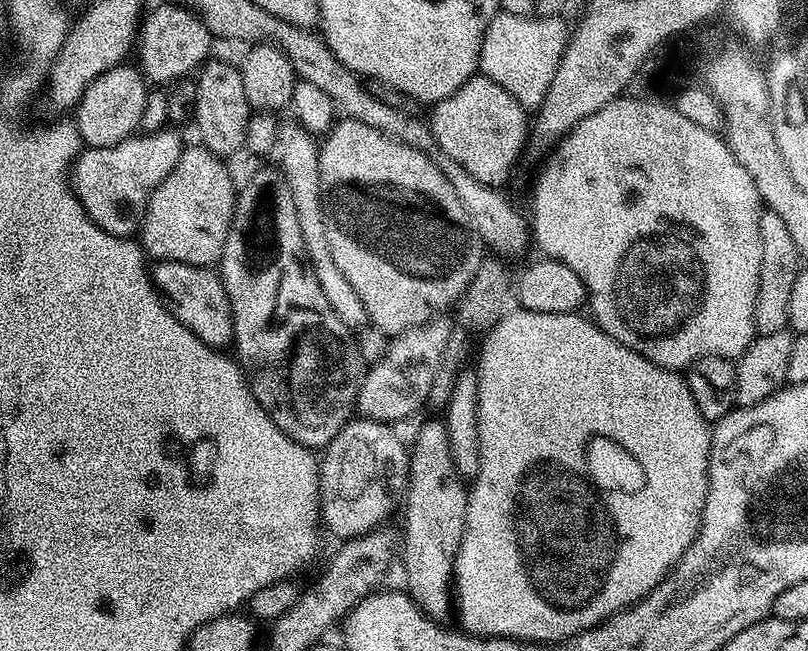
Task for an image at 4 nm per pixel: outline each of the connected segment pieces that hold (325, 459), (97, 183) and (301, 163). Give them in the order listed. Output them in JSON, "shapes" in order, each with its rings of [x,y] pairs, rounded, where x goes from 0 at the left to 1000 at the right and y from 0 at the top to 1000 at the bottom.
{"shapes":[[[[449,642],[432,645],[405,688],[400,690],[399,705],[395,708],[396,790],[400,810],[405,816],[407,811],[413,822],[426,829],[436,829],[454,817],[467,816],[474,806],[470,803],[489,780],[491,785],[493,770],[501,760],[505,742],[505,697],[506,690],[493,679],[486,653]]],[[[204,194],[191,204],[165,206],[146,218],[139,227],[105,226],[89,250],[87,281],[90,295],[94,296],[97,310],[106,323],[106,329],[126,353],[131,353],[142,363],[162,364],[172,352],[181,316],[191,298],[191,292],[215,261],[215,249],[220,249],[224,233],[228,232],[229,217],[223,217],[223,209],[212,195]]],[[[370,187],[360,189],[348,189],[344,200],[339,235],[339,246],[343,246],[340,250],[359,286],[359,298],[364,298],[369,344],[374,347],[374,369],[379,372],[379,387],[389,409],[394,439],[399,439],[399,452],[403,452],[403,464],[408,464],[413,482],[418,482],[418,488],[429,504],[449,507],[458,498],[453,470],[448,470],[448,458],[443,458],[443,450],[438,445],[438,439],[433,439],[428,421],[418,415],[413,402],[413,390],[408,390],[408,366],[403,366],[403,335],[399,316],[399,261],[396,260],[397,217],[387,204],[380,203]]]]}

